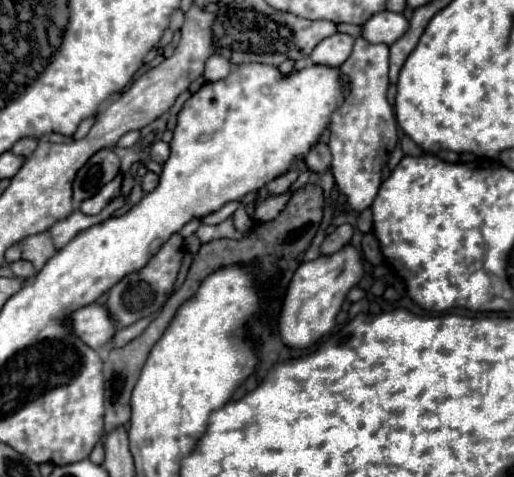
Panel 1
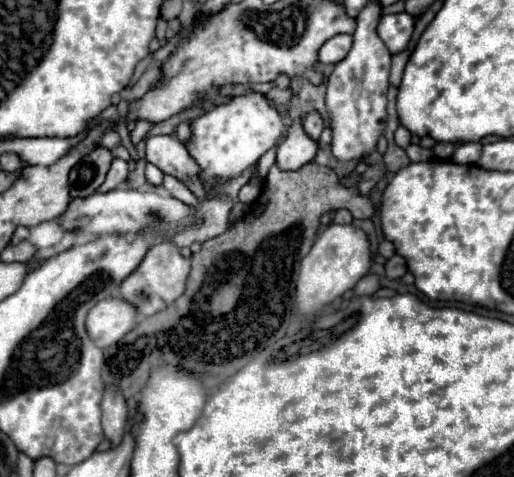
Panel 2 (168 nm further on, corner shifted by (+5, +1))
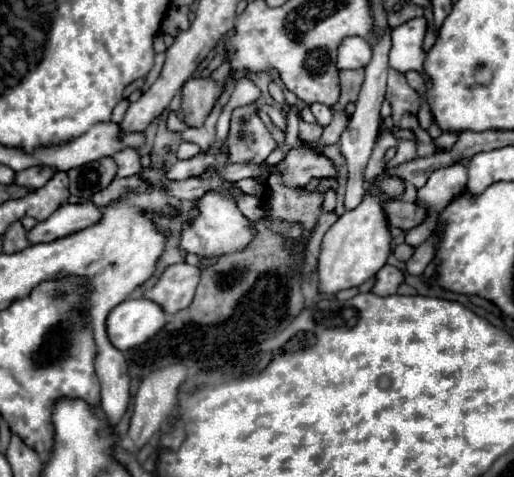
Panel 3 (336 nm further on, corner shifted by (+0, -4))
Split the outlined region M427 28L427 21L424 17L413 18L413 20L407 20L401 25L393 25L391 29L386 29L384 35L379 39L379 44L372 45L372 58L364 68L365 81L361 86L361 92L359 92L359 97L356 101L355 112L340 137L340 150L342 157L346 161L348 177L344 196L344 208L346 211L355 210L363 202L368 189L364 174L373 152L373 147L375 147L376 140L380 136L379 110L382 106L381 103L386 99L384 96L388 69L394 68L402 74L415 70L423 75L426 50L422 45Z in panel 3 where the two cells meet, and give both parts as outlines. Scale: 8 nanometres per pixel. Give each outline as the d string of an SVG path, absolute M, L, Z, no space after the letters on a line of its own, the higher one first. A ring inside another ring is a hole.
M424 17L413 18L390 29L390 49L388 63L390 68L405 74L415 70L423 75L426 50L422 47L427 30Z
M390 29L384 31L384 35L380 37L379 44L372 45L372 58L364 68L365 81L361 86L361 92L356 101L355 112L352 114L345 131L341 133L340 150L342 157L346 161L346 171L348 180L346 182L346 192L344 196L344 208L346 211L355 210L367 192L367 181L364 180L365 170L370 160L373 147L375 147L380 131L380 114L379 110L386 98L386 81L388 77L388 53L390 49Z

